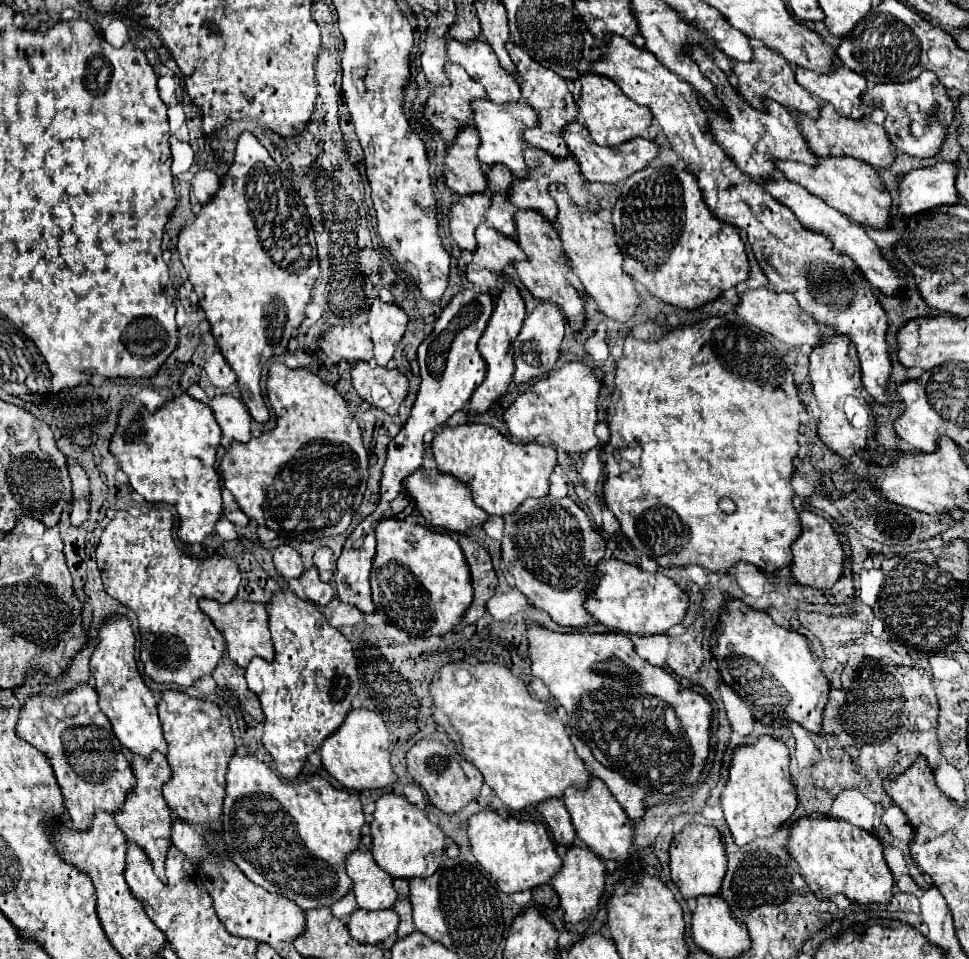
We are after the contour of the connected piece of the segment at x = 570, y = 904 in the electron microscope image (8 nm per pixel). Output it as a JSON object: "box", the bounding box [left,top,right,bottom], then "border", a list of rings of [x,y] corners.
{"box":[551,845,605,925],"border":[[[579,845],[567,847],[561,871],[551,879],[551,887],[559,895],[559,903],[561,903],[561,909],[565,911],[567,923],[571,923],[571,925],[575,925],[579,921],[591,923],[597,913],[599,897],[605,887],[605,865],[587,847],[579,847]]]}

